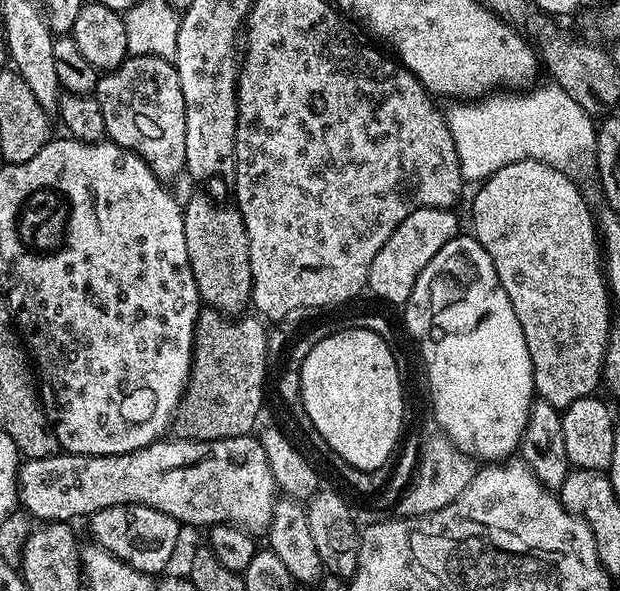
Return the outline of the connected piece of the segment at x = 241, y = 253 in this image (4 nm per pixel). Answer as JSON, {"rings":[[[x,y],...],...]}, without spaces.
{"rings":[[[195,193],[183,205],[183,222],[185,247],[189,247],[189,267],[193,267],[200,300],[227,316],[242,314],[250,306],[252,271],[249,235],[238,208],[231,203],[218,205],[213,198]]]}

